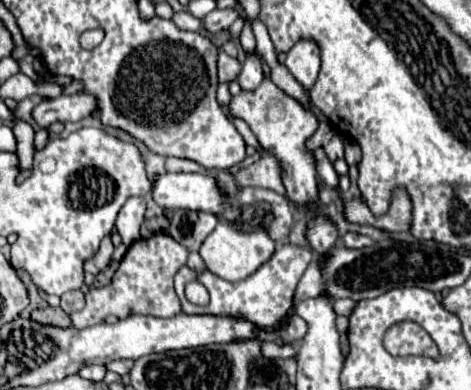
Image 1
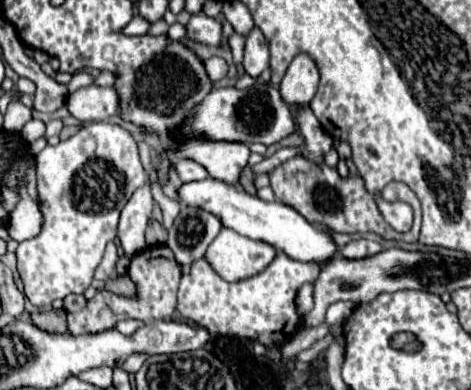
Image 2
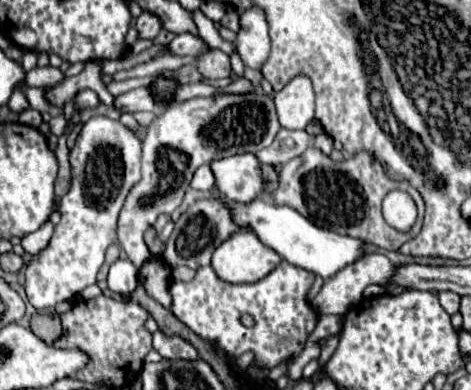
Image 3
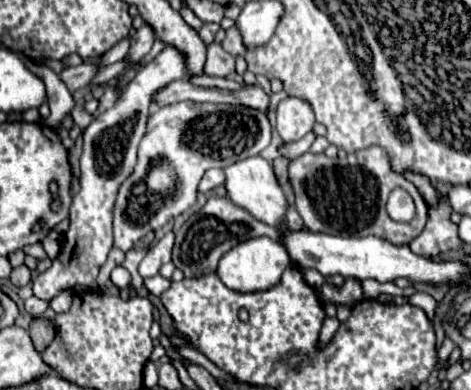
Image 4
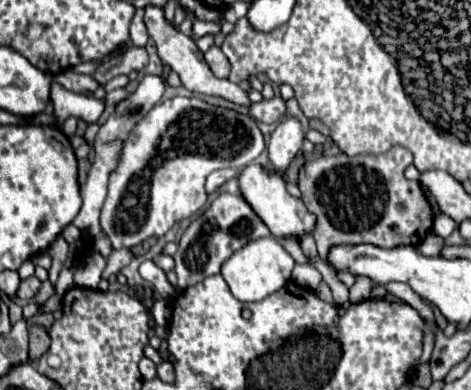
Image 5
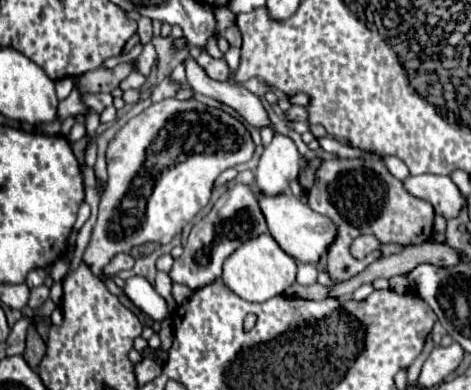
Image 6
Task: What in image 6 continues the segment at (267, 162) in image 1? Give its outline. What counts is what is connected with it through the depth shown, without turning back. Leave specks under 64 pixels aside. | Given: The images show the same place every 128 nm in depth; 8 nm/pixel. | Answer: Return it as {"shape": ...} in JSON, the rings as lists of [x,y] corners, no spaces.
{"shape":[[[332,158],[322,160],[316,170],[314,186],[308,190],[308,206],[328,216],[336,224],[336,238],[328,246],[328,272],[332,280],[350,280],[374,260],[380,258],[380,250],[370,252],[366,258],[358,260],[350,254],[350,244],[360,234],[374,234],[380,244],[396,242],[402,246],[422,244],[432,236],[434,230],[434,208],[430,202],[412,196],[402,180],[394,178],[386,164],[378,158]]]}

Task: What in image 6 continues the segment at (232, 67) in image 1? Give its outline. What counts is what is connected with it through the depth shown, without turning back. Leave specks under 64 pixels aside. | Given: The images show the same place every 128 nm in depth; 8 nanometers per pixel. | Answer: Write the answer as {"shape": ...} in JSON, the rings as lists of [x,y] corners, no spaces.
{"shape":[[[202,52],[198,56],[198,64],[208,72],[210,78],[214,80],[228,80],[230,76],[230,68],[226,64],[224,58],[212,58],[208,52]]]}

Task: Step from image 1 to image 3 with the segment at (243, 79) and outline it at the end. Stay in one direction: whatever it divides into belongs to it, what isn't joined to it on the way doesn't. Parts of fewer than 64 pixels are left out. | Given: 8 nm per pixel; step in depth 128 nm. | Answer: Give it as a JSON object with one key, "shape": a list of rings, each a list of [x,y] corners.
{"shape":[[[250,8],[240,14],[240,32],[236,50],[246,68],[260,70],[270,54],[268,22],[260,8]]]}

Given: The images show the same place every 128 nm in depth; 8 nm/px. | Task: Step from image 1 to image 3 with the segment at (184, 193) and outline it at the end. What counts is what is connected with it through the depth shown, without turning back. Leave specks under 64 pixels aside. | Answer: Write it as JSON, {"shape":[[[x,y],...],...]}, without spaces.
{"shape":[[[256,198],[248,204],[242,202],[228,202],[228,210],[232,212],[232,220],[236,226],[250,230],[260,238],[262,244],[276,250],[284,260],[288,260],[294,266],[300,266],[304,270],[310,270],[322,278],[332,278],[338,270],[342,270],[346,264],[358,260],[364,254],[362,240],[352,240],[350,236],[340,236],[332,230],[320,228],[306,220],[300,212],[296,212],[292,206],[276,206],[272,202],[266,202],[262,198]]]}

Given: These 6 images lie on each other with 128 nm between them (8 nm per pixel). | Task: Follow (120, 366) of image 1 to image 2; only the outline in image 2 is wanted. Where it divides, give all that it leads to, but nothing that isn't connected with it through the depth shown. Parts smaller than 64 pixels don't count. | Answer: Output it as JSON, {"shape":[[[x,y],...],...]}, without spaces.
{"shape":[[[136,354],[136,356],[130,356],[124,364],[122,364],[122,368],[126,370],[126,372],[130,372],[130,374],[134,374],[134,372],[138,372],[140,370],[140,366],[144,364],[144,360],[146,360],[148,356],[144,356],[144,354]]]}

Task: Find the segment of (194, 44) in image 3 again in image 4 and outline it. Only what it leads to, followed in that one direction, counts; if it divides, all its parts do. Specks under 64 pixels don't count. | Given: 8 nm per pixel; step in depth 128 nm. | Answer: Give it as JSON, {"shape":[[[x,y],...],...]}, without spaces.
{"shape":[[[164,46],[164,50],[146,66],[142,66],[128,88],[116,100],[116,106],[96,116],[84,130],[84,144],[80,156],[80,192],[70,204],[70,228],[62,242],[60,254],[52,260],[46,272],[38,272],[32,282],[32,292],[36,298],[50,302],[60,290],[74,286],[92,286],[100,266],[106,262],[112,248],[112,212],[118,188],[134,172],[136,150],[146,130],[148,108],[152,104],[152,94],[172,80],[186,76],[186,54],[176,46]]]}

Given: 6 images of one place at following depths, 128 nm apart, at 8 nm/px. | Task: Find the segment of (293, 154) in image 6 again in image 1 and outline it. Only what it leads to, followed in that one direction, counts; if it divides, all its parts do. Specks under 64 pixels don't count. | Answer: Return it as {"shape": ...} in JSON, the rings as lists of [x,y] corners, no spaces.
{"shape":[[[298,40],[286,56],[286,66],[302,86],[312,88],[320,70],[318,44],[314,40]]]}

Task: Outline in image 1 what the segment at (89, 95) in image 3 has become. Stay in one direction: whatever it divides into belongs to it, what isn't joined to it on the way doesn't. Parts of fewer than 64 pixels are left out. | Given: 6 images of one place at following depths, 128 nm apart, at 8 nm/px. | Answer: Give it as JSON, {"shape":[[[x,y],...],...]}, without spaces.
{"shape":[[[72,94],[72,96],[58,96],[46,98],[34,106],[32,118],[40,128],[48,128],[52,122],[74,122],[82,120],[98,110],[94,96],[88,94]]]}

